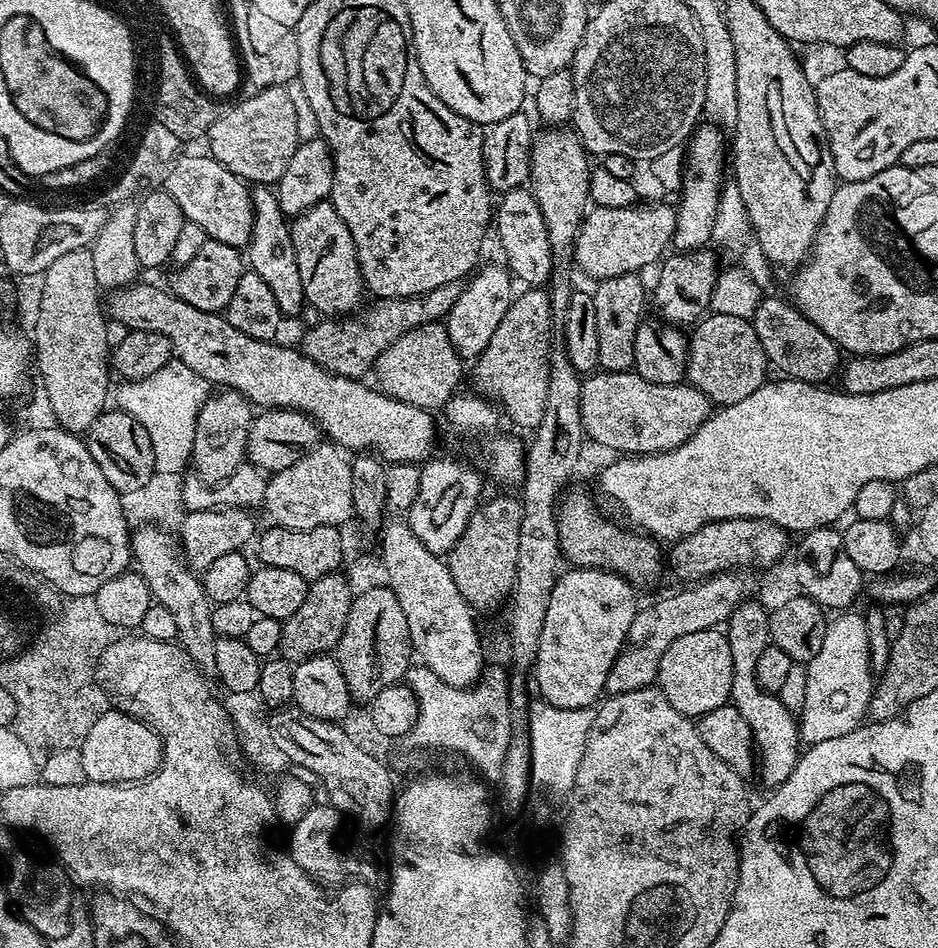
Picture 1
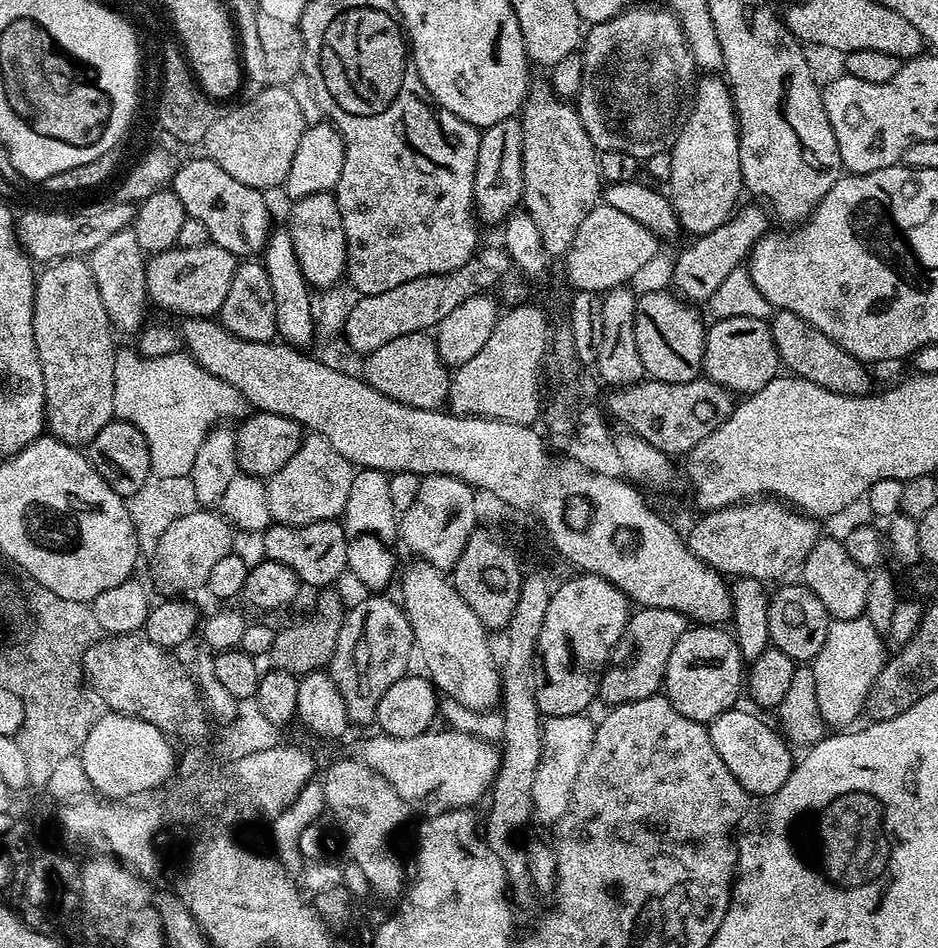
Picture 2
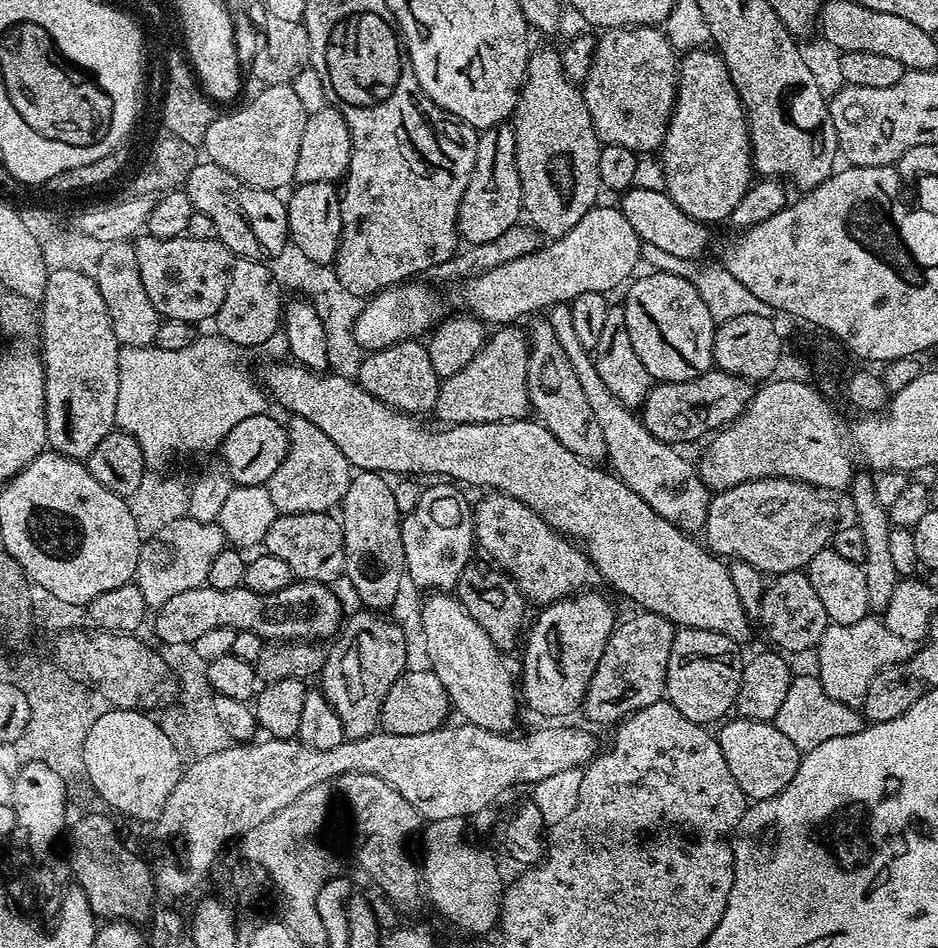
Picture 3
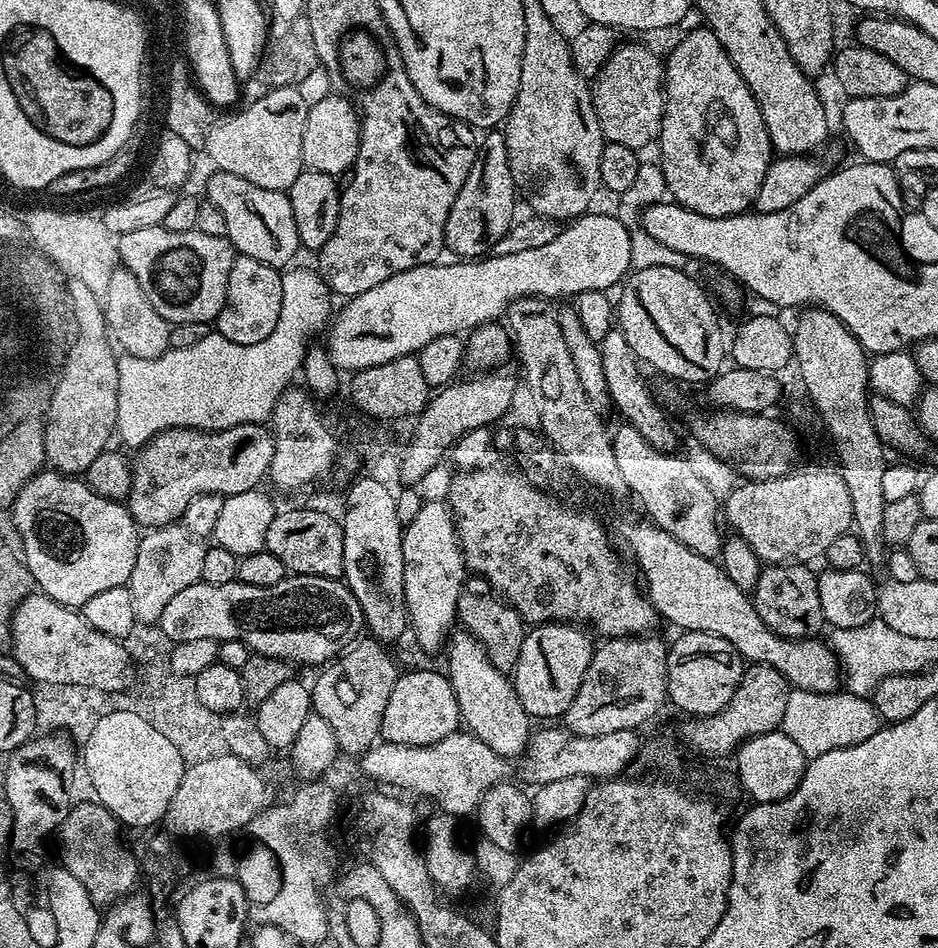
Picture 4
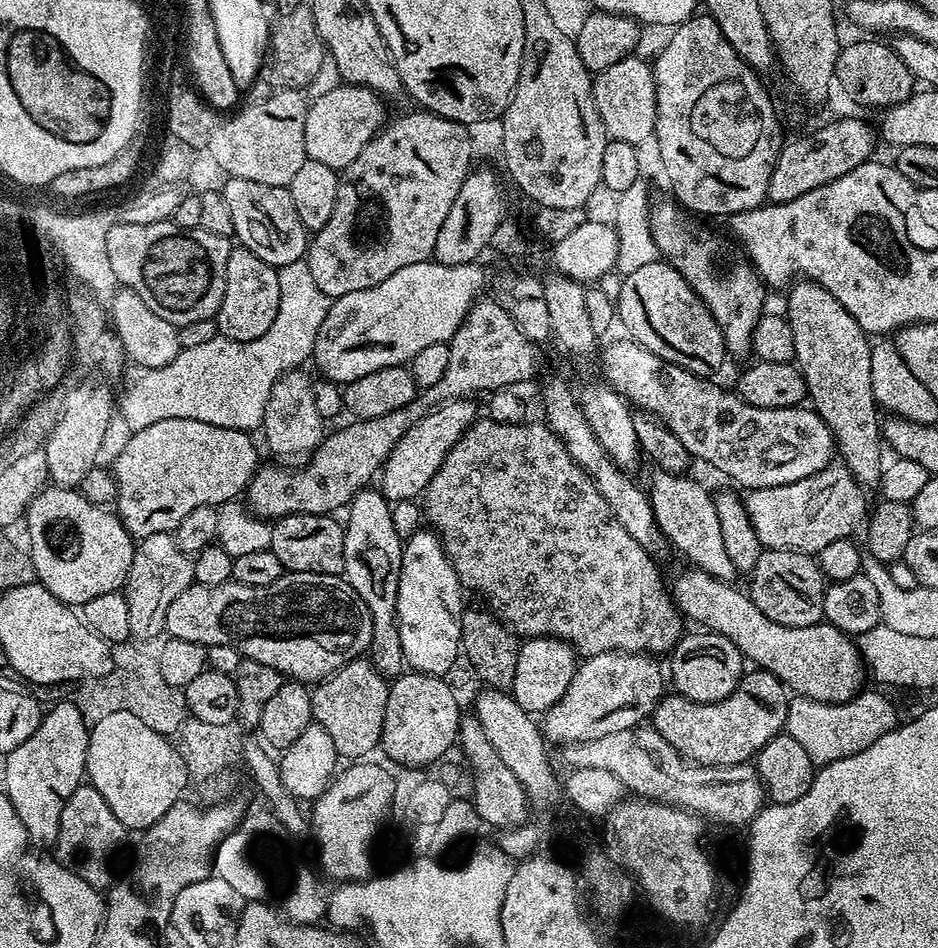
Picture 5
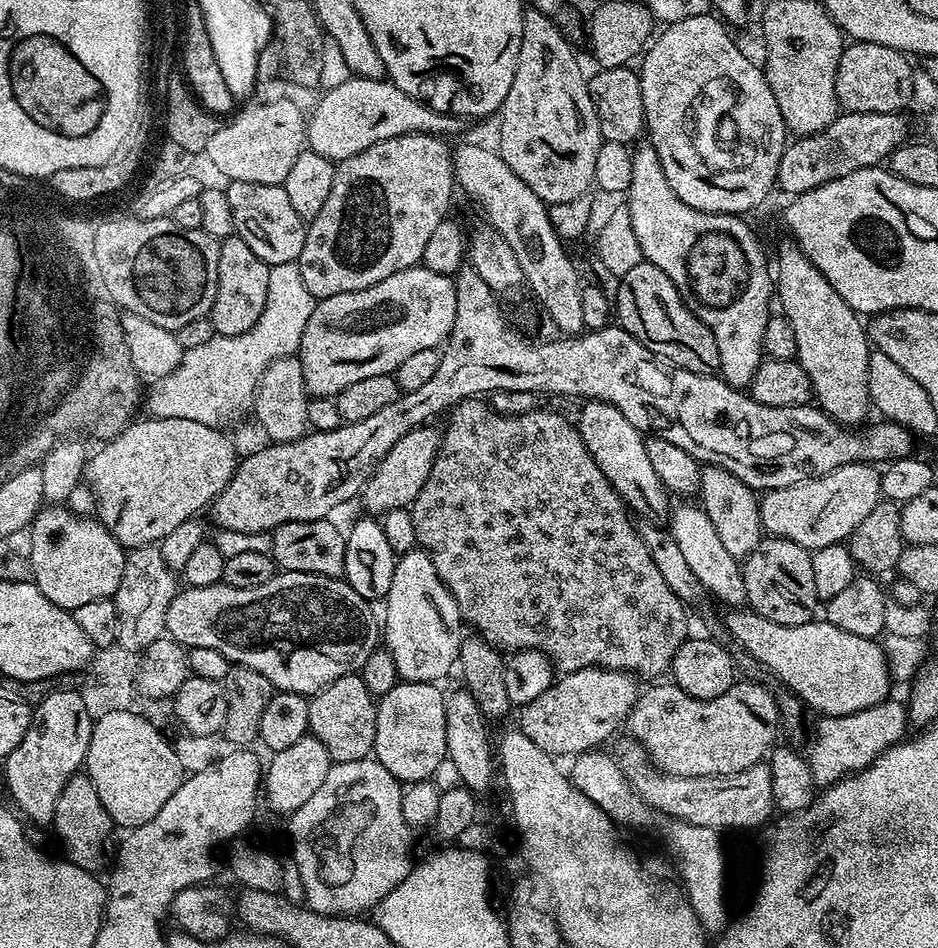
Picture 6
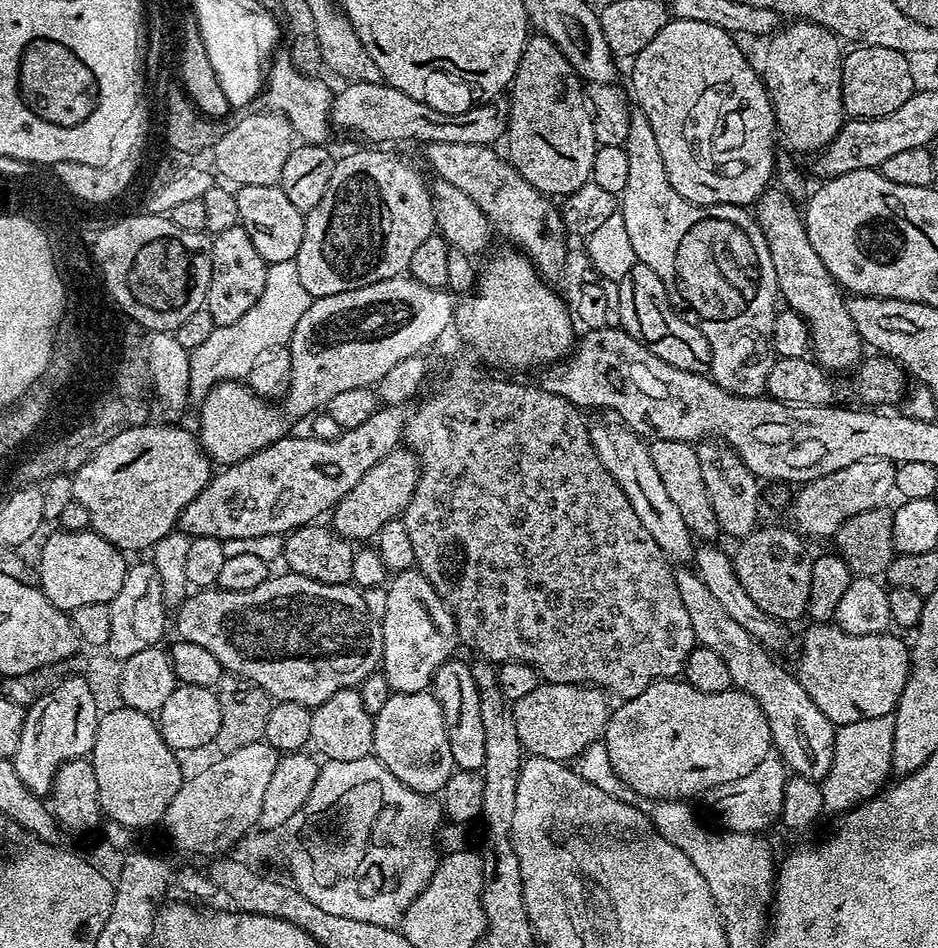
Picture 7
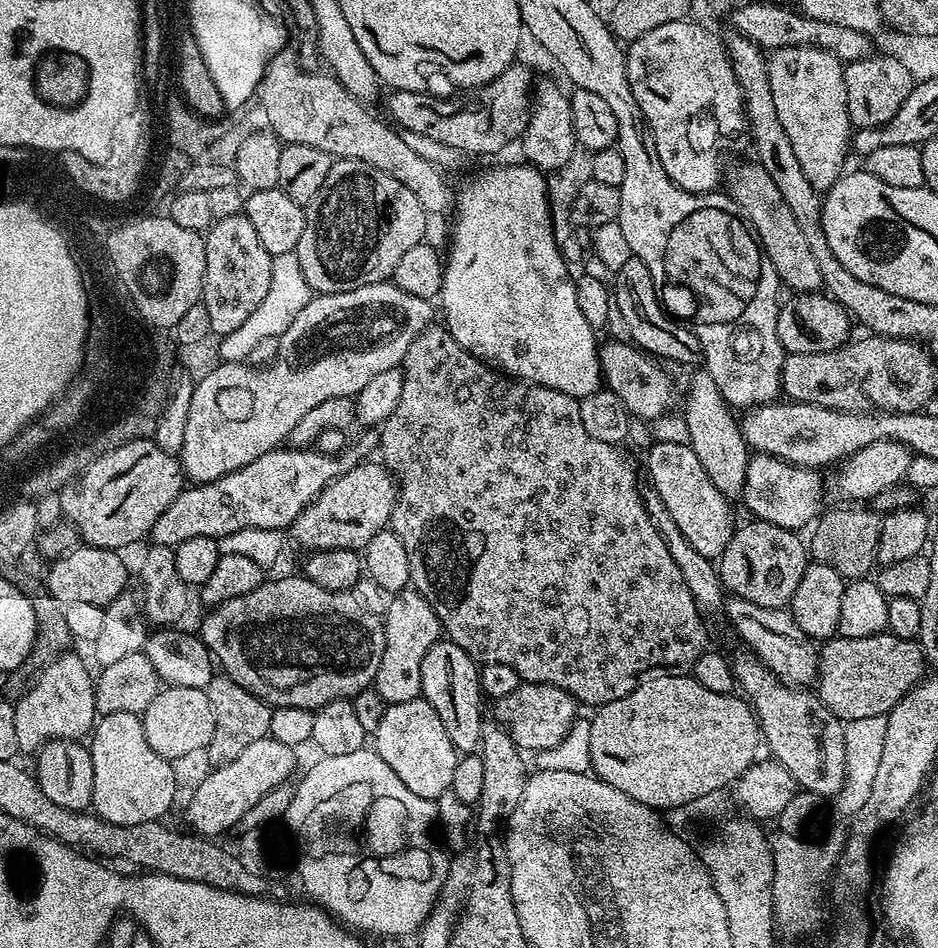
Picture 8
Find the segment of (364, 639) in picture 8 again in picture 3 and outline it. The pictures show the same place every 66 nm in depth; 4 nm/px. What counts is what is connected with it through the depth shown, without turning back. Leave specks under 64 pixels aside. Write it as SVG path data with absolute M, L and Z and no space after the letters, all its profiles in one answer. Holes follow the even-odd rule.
M296 580L286 590L278 590L274 594L258 594L254 590L243 586L234 590L214 590L210 587L191 588L182 590L182 594L174 594L170 602L166 602L155 613L156 636L164 644L193 644L206 630L215 628L235 628L237 632L253 632L261 636L266 642L283 642L285 640L310 640L313 642L327 641L327 636L341 631L346 620L346 611L340 605L338 597L332 593L333 589L326 584Z

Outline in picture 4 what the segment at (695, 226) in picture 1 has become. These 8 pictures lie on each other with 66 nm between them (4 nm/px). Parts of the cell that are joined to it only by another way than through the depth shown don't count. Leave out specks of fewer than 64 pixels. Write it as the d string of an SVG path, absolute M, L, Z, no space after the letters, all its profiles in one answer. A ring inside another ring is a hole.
M699 26L681 36L664 64L664 117L658 137L658 163L664 172L667 191L675 203L703 216L747 212L753 207L758 186L762 186L762 178L766 178L768 165L774 159L762 110L711 28Z

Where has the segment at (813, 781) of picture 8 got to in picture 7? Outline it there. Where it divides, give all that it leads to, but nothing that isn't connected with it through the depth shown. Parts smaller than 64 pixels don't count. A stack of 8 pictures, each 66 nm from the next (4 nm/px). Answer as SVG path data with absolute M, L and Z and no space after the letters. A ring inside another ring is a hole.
M679 567L675 571L675 584L682 604L686 607L686 614L690 617L697 643L713 650L714 654L721 655L729 667L733 687L737 691L750 694L762 706L770 726L773 749L786 768L795 775L805 775L814 772L816 762L829 763L836 738L835 725L815 705L810 694L801 685L799 677L776 662L769 649L758 643L730 617L693 569Z

